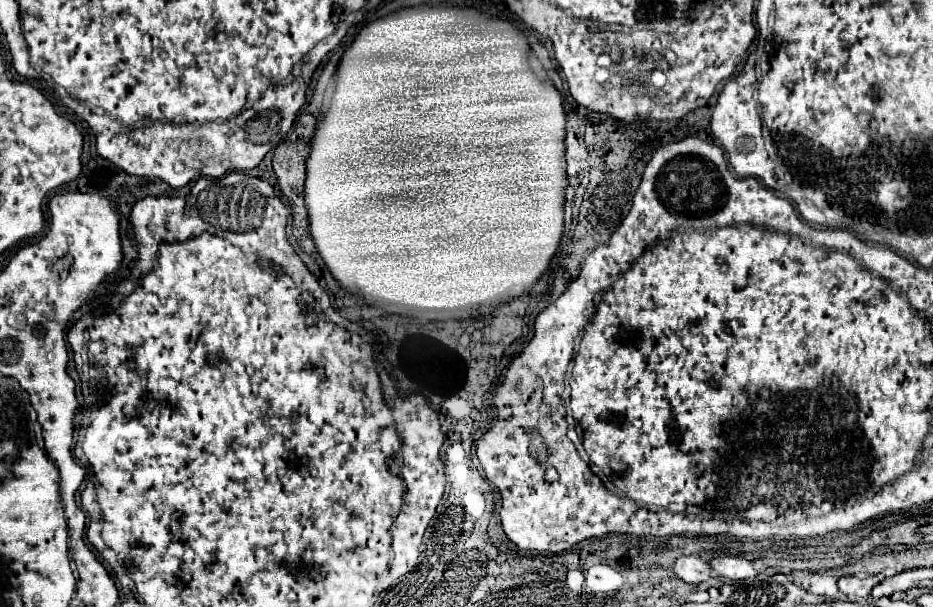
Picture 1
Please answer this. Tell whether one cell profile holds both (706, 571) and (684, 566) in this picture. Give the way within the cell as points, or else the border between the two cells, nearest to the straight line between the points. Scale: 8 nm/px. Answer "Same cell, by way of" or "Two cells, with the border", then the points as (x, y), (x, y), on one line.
Same cell, by way of (706, 569)

